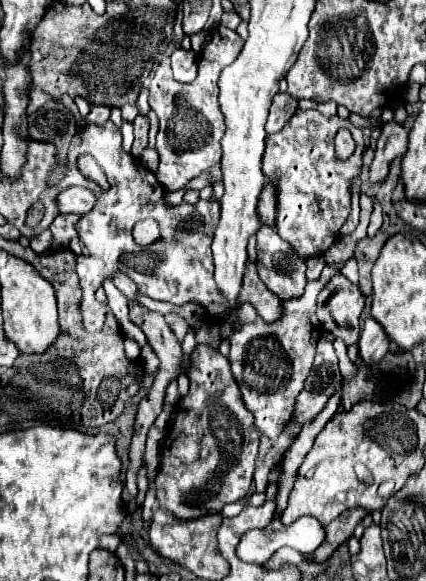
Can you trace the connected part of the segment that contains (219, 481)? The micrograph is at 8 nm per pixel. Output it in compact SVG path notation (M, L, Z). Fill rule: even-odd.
M198 344L190 354L186 372L190 390L178 402L174 424L164 438L156 476L156 498L160 508L182 520L206 516L210 512L206 506L210 500L218 500L218 506L226 506L244 498L252 484L260 442L260 432L254 428L254 416L242 404L226 356L210 344Z

